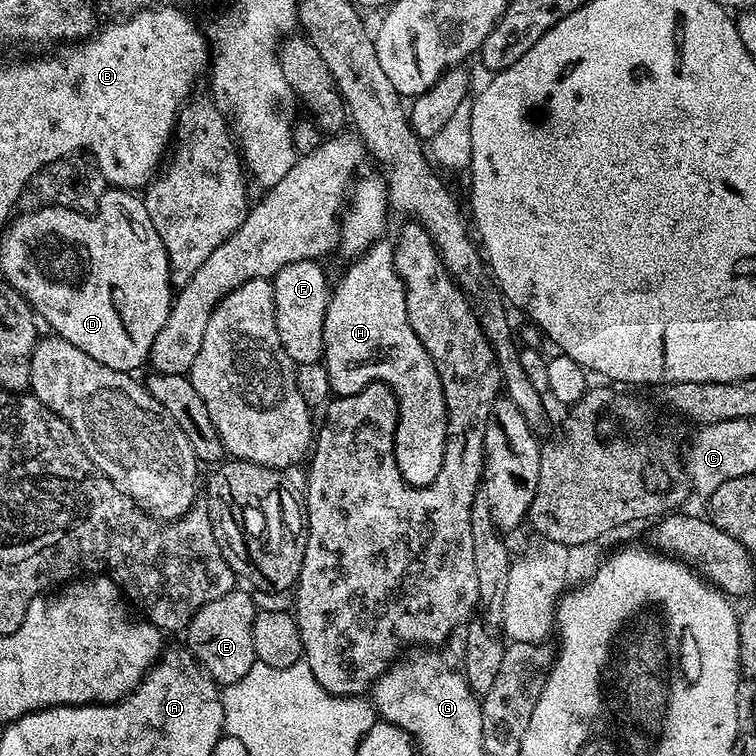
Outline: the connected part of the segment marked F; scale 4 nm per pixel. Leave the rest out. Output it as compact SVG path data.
M315 260L290 262L290 266L282 266L282 270L271 277L278 336L282 338L286 354L290 354L297 365L315 364L324 354L324 319L328 309L330 282L328 284L328 276L322 265Z

